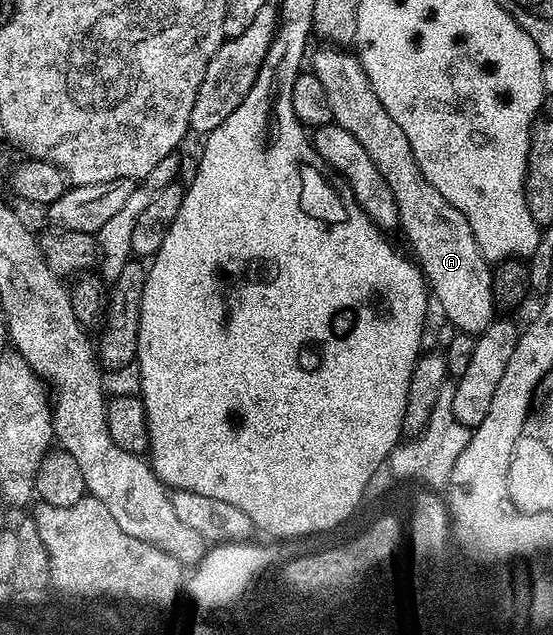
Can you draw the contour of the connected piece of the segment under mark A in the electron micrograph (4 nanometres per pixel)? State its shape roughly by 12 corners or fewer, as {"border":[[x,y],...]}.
{"border":[[350,50],[309,71],[393,189],[399,227],[456,332],[496,318],[492,264],[425,181]]}

